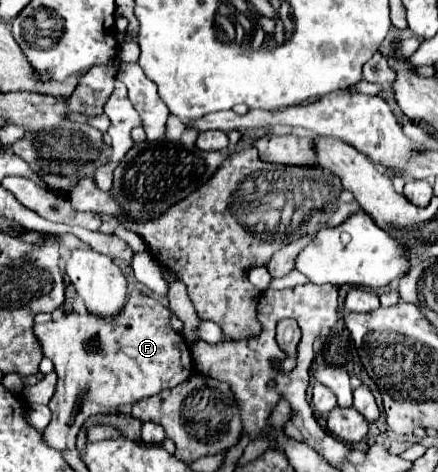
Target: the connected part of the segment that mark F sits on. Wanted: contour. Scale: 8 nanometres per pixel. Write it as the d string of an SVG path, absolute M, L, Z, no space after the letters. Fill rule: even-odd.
M132 290L124 310L120 310L116 318L100 318L88 312L68 312L34 328L34 334L40 338L44 358L54 362L54 370L58 374L58 386L48 404L52 410L52 422L42 432L48 446L54 446L62 452L76 448L76 434L90 414L118 414L122 406L134 404L166 388L174 388L194 374L190 348L186 340L172 330L170 318L172 312L156 298L140 290Z

